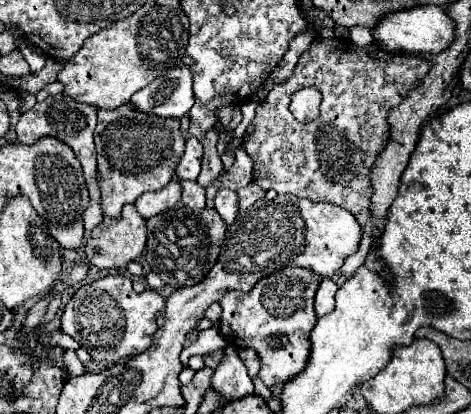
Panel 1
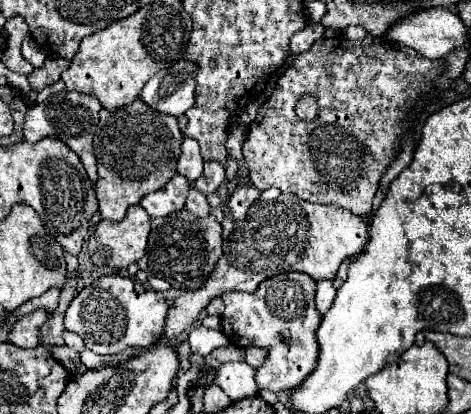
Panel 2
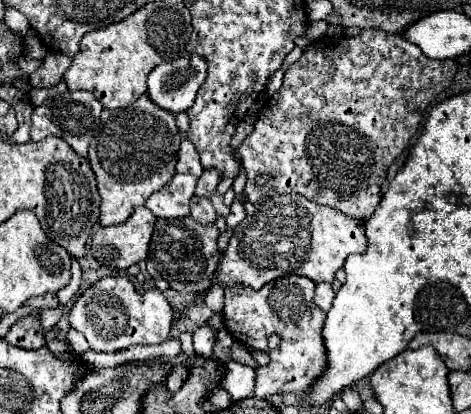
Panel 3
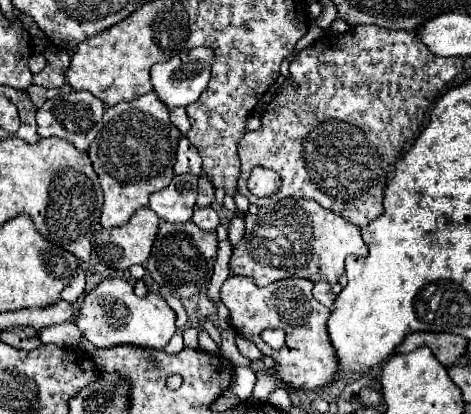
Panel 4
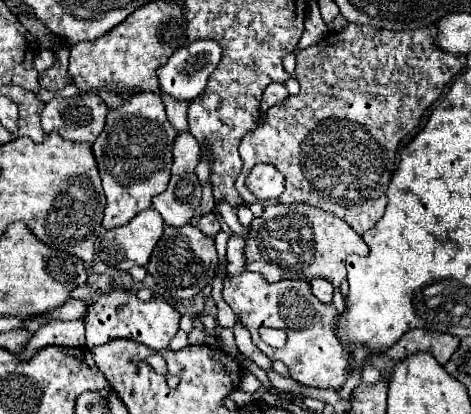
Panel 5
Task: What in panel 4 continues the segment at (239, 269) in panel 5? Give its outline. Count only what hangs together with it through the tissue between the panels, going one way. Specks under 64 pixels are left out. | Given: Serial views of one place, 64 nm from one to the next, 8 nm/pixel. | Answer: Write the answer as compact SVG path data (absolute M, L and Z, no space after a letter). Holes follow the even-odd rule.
M234 214L234 220L232 220L232 224L228 226L228 240L230 240L232 248L234 248L242 238L244 238L244 218L238 216L238 214Z

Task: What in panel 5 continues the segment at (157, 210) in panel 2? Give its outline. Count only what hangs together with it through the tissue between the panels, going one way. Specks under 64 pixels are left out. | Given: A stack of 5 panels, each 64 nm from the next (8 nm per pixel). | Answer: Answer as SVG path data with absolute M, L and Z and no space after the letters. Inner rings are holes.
M196 174L172 176L168 188L154 198L154 208L162 214L168 226L184 226L200 206L202 186Z

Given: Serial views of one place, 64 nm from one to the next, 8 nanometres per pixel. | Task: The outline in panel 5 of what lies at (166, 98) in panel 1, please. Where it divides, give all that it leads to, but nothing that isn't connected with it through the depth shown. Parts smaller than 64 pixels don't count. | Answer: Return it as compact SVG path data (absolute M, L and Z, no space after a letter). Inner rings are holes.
M194 40L178 48L160 68L160 90L178 98L194 100L208 82L208 76L220 62L222 48L216 40Z

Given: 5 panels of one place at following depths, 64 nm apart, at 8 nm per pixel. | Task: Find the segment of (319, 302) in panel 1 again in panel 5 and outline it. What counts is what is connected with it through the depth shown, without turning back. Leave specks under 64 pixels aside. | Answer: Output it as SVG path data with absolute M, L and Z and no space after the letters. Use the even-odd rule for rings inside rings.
M314 278L310 280L310 286L312 286L312 292L318 300L322 300L324 304L330 304L332 302L332 292L334 292L334 286L324 280L324 278Z

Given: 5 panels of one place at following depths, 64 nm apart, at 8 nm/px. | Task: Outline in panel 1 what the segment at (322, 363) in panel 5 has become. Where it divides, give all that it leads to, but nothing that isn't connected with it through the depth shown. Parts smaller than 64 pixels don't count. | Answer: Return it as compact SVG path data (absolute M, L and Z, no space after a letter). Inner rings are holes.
M284 268L262 278L252 292L244 294L240 290L228 290L222 300L220 334L234 348L254 348L262 360L258 378L268 386L284 386L288 380L296 378L308 364L310 358L310 332L318 322L314 312L314 294L320 284L320 276L308 272L306 268ZM270 336L276 336L280 346L270 346Z

